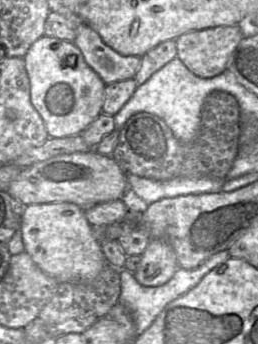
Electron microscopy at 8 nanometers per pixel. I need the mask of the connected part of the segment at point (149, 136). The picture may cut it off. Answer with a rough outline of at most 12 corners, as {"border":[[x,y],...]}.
{"border":[[213,91],[191,141],[139,112],[111,157],[153,180],[226,178],[239,154],[236,98]]}

